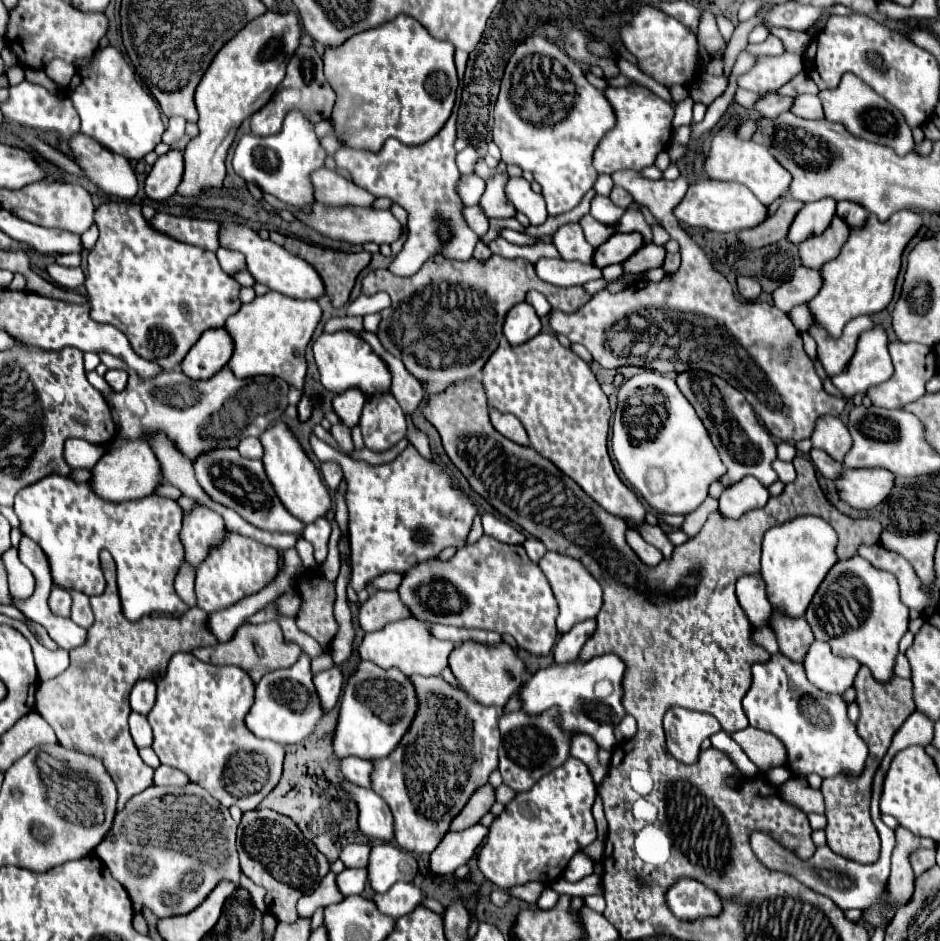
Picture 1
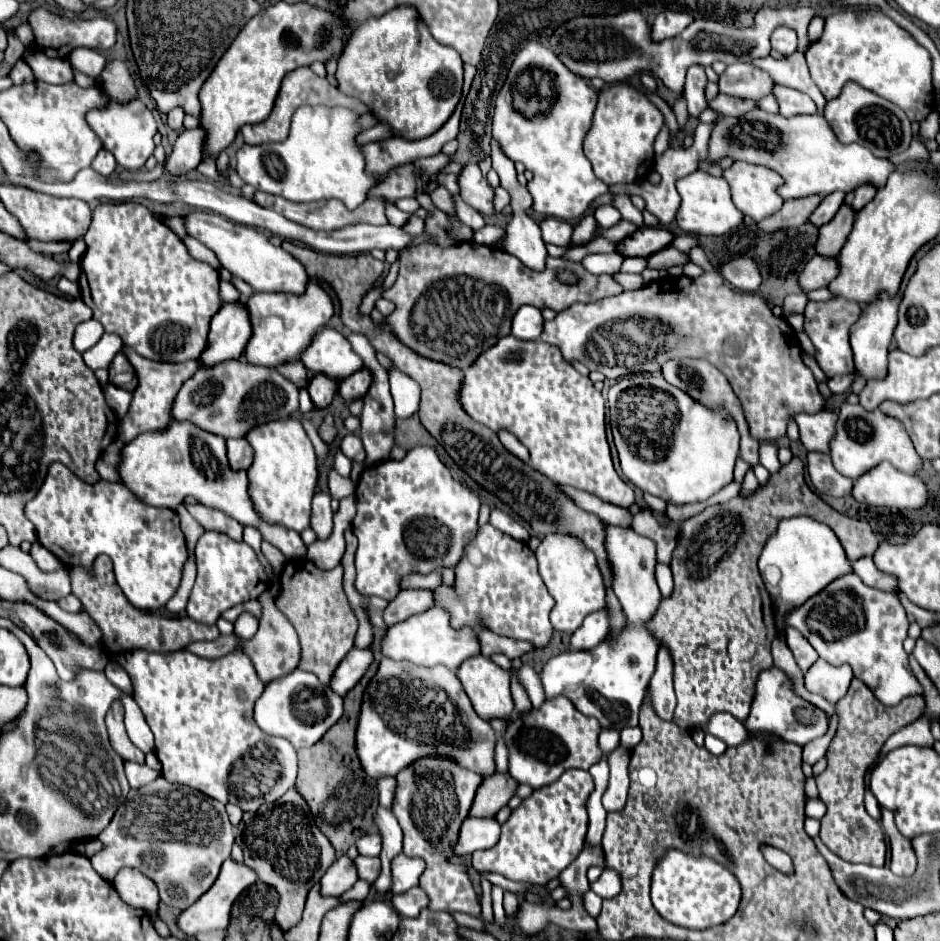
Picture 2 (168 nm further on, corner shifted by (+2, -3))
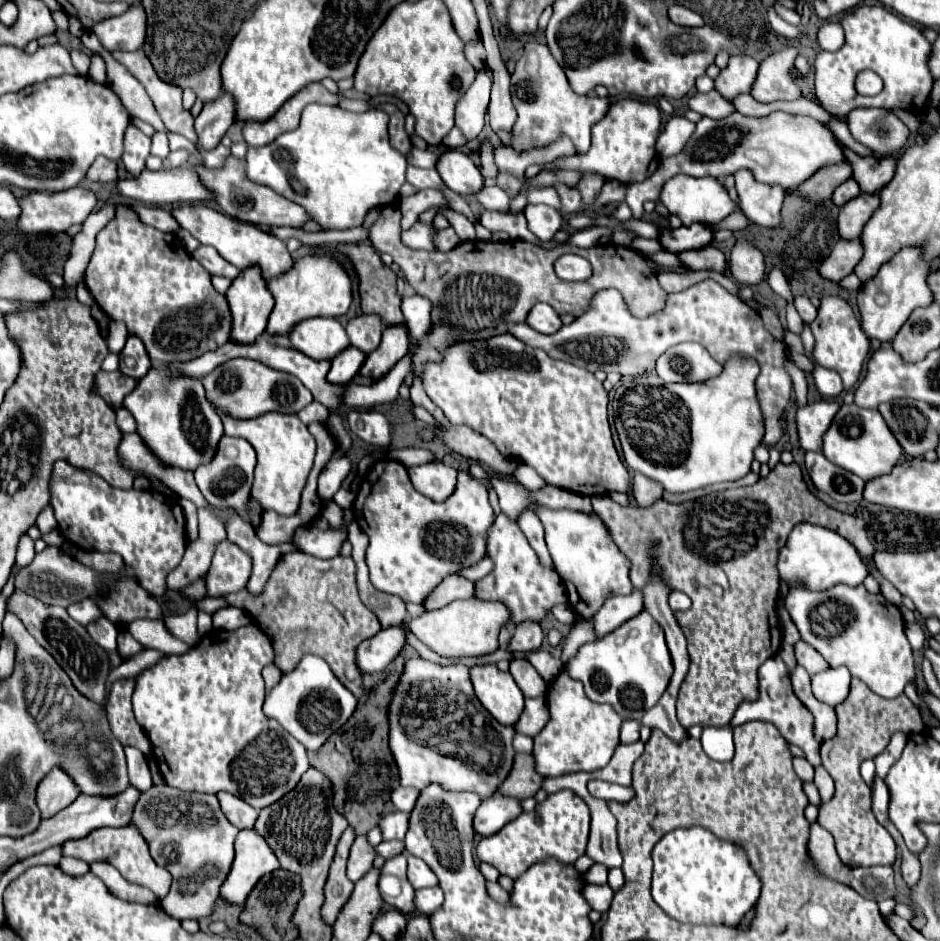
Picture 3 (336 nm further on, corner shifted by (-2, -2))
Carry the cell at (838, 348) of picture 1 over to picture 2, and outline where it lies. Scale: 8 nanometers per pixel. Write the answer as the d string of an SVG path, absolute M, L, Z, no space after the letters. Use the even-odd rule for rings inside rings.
M830 299L830 301L808 301L806 311L804 311L804 331L814 343L816 349L816 363L820 369L826 373L826 377L836 377L836 375L850 375L854 371L854 357L852 357L852 347L848 341L848 331L852 323L860 317L860 305L850 303L846 299Z

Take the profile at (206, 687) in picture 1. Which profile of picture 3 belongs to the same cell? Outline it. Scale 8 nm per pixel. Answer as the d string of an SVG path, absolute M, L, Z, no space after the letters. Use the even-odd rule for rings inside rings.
M248 624L234 632L208 632L186 654L164 656L158 664L138 672L132 694L134 716L152 742L152 754L166 784L190 792L230 792L246 800L252 808L262 810L300 782L300 776L310 766L304 746L262 712L262 668L272 664L272 660L274 650L270 638L260 630L260 626Z

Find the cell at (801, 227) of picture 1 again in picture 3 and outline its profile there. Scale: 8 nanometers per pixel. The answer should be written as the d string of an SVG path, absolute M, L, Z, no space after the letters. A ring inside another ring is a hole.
M848 178L846 182L842 182L834 194L832 194L832 202L834 206L844 206L848 200L852 200L854 196L858 196L860 190L858 190L858 184L854 182L854 178Z

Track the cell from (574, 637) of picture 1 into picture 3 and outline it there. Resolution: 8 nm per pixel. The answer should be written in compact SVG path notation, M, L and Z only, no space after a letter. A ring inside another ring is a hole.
M634 590L628 596L616 596L616 598L606 600L604 606L592 616L596 636L602 638L610 634L618 626L622 626L626 620L634 618L642 608L644 608L644 602L642 602L640 590Z

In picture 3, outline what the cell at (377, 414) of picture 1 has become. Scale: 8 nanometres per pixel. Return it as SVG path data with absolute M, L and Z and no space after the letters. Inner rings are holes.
M356 316L346 326L350 344L356 346L364 354L370 354L372 350L376 350L380 346L382 330L384 330L384 326L378 316Z

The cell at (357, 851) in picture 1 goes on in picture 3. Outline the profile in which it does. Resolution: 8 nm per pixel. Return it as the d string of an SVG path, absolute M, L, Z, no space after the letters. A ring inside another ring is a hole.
M392 812L378 822L378 828L382 832L384 842L386 840L402 840L406 836L406 830L408 830L408 814Z

